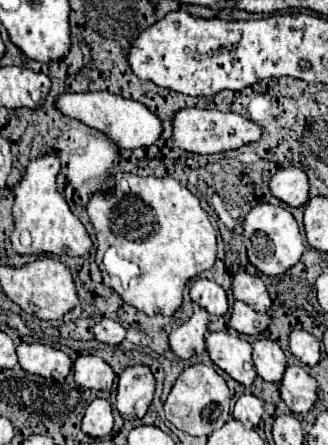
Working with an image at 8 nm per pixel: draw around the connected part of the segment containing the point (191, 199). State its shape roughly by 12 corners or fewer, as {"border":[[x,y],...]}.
{"border":[[119,174],[87,214],[109,288],[173,316],[217,260],[215,228],[175,178]]}

